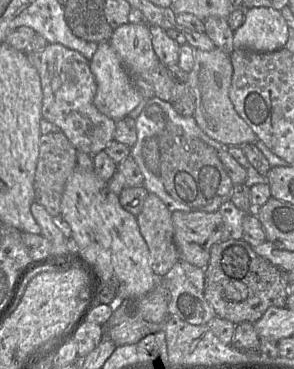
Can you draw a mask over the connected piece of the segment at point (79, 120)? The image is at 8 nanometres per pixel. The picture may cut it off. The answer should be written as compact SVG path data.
M48 44L42 51L27 51L40 76L42 118L57 125L77 151L94 156L114 140L116 121L102 114L94 105L97 84L90 61L76 50L61 44Z

